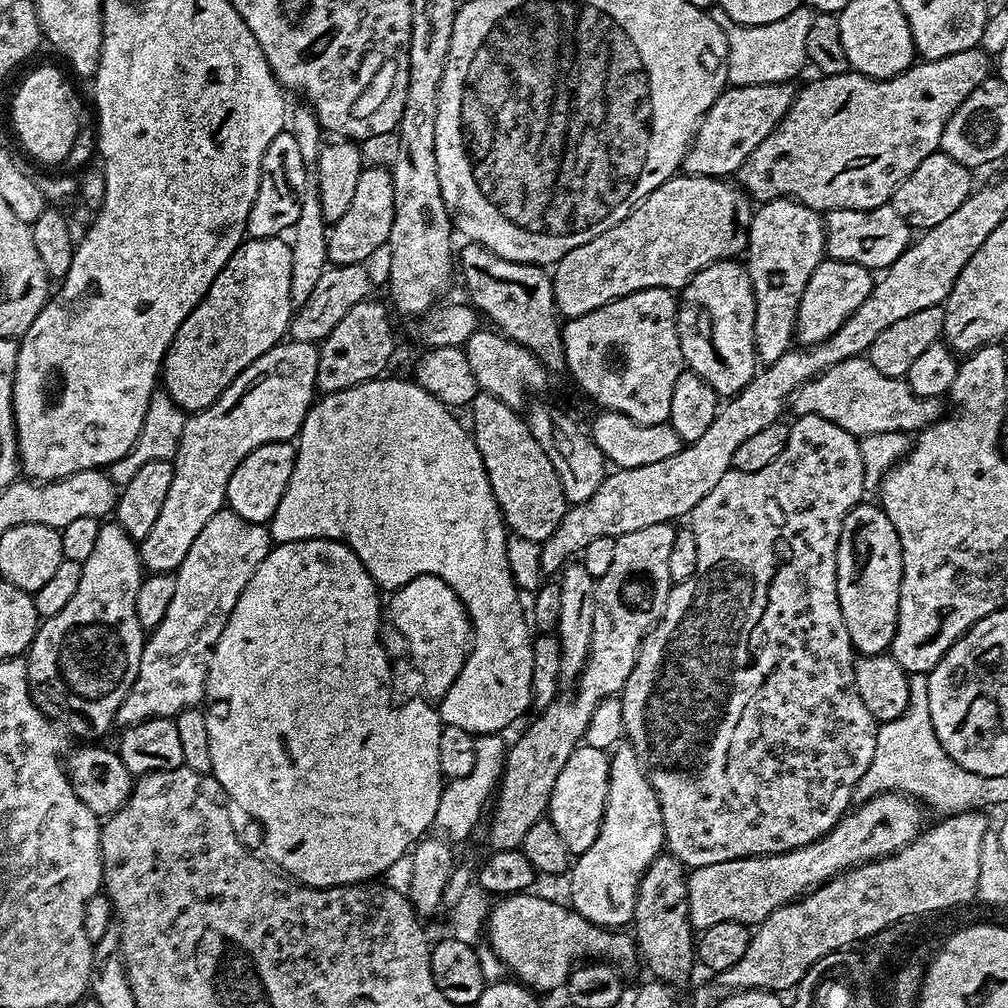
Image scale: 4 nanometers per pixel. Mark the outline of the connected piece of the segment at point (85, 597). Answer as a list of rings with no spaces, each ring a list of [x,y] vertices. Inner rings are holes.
[[[115,522],[107,523],[101,523],[94,550],[91,552],[90,558],[86,558],[86,562],[80,566],[82,579],[78,582],[78,590],[74,594],[74,598],[70,598],[70,603],[60,613],[47,617],[41,623],[40,627],[36,630],[36,637],[32,640],[32,644],[26,653],[28,686],[32,690],[32,700],[40,707],[40,711],[49,720],[55,720],[57,724],[67,729],[73,737],[76,735],[90,736],[86,738],[98,738],[94,736],[102,736],[110,731],[111,728],[114,728],[114,721],[118,710],[122,706],[126,694],[130,694],[130,686],[134,686],[134,678],[138,678],[138,666],[142,662],[142,650],[144,649],[146,639],[146,630],[138,622],[138,610],[134,610],[134,598],[138,598],[138,586],[142,579],[142,565],[140,563],[140,550],[137,541],[132,540],[130,534],[126,534],[126,530],[122,530],[120,524]]]

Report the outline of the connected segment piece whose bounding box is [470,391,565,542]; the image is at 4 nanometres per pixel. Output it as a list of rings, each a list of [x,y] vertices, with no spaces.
[[[479,391],[470,405],[472,439],[482,454],[488,481],[500,507],[507,531],[522,538],[543,542],[550,538],[562,522],[565,512],[560,509],[564,491],[550,466],[550,458],[538,446],[538,438],[530,434],[527,419],[517,409],[498,402],[490,394]]]

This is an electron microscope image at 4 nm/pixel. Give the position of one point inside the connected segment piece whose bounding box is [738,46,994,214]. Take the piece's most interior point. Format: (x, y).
(848, 141)

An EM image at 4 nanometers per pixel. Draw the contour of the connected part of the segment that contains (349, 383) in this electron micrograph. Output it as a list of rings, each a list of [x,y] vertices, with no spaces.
[[[376,298],[358,302],[358,306],[353,306],[342,317],[342,322],[330,330],[328,337],[320,341],[316,386],[321,393],[341,392],[387,373],[384,371],[396,352],[396,336],[392,333],[392,320],[388,317],[389,305],[385,304],[379,304]]]

